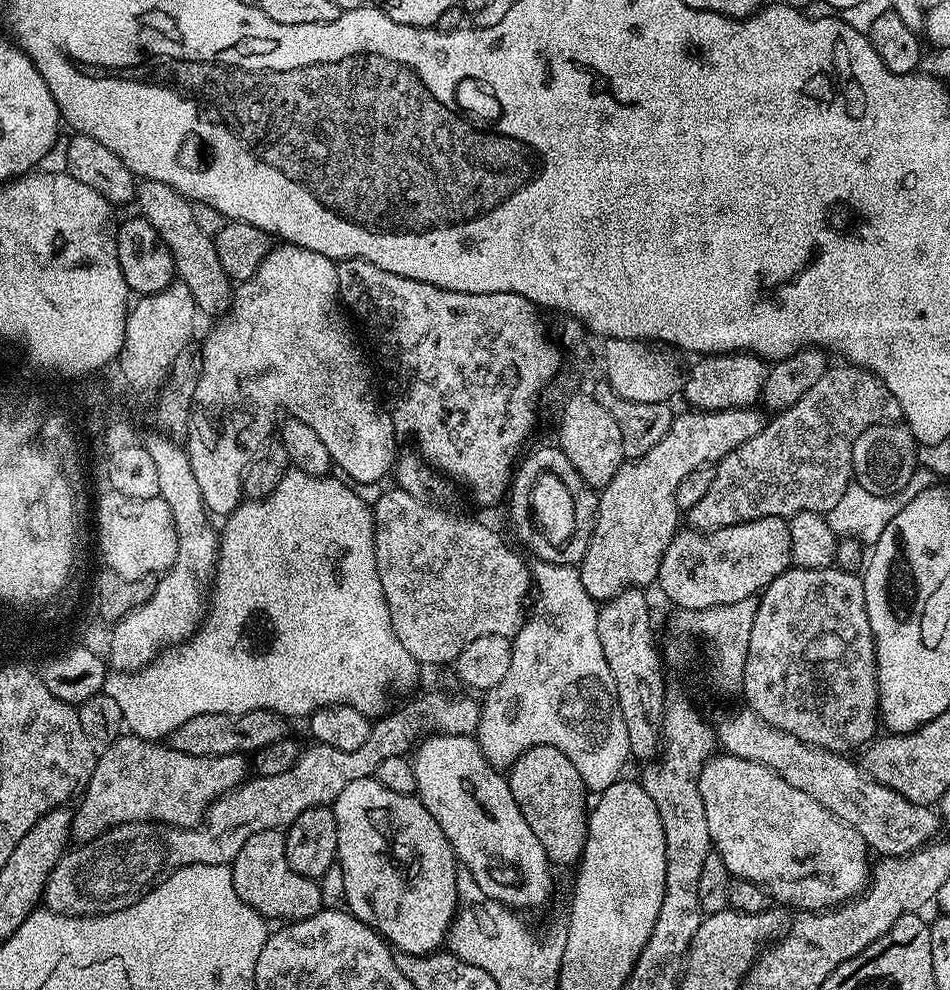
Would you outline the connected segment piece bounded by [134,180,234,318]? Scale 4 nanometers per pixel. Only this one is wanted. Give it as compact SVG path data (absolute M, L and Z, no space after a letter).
M140 180L136 186L136 199L134 201L139 215L143 216L154 230L166 242L176 267L175 275L179 283L184 284L194 294L194 302L201 313L211 318L219 317L228 311L234 295L233 281L229 280L226 270L222 270L222 262L218 262L218 250L213 237L202 233L201 228L193 219L191 209L193 201L183 196L174 186L166 186L166 182L157 180Z

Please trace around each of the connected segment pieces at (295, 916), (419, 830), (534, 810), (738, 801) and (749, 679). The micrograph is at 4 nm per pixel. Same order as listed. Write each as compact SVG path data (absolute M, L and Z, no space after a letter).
M279 828L261 830L259 834L246 838L246 846L238 850L230 867L232 888L238 890L240 902L254 909L256 913L264 917L265 921L305 920L318 914L324 908L319 883L298 874L298 870L290 870L290 862L286 862L284 832Z
M370 776L358 778L358 782L350 782L350 786L338 794L330 807L338 822L336 859L346 886L344 903L347 911L364 924L369 924L401 953L426 956L437 951L448 939L448 930L458 907L458 861L446 834L442 834L442 826L434 822L430 810L426 810L426 806L422 806L415 795L394 794L394 790L386 790L382 782Z
M534 746L512 763L506 779L514 802L518 802L518 810L522 810L522 818L526 818L530 830L534 830L534 838L542 842L549 861L553 865L575 865L588 837L590 796L578 770L574 770L574 762L554 746Z
M714 754L700 771L700 793L712 847L726 864L730 876L754 882L766 889L773 901L784 906L793 904L800 908L796 910L827 910L847 904L869 883L870 849L862 834L830 814L826 806L818 806L810 794L794 790L794 786L774 770L731 754Z
M839 566L830 568L797 568L789 567L788 571L774 578L759 597L756 605L756 617L750 630L750 642L744 667L744 682L742 697L747 707L762 722L770 722L772 728L786 730L786 734L794 734L803 744L812 744L815 748L824 748L827 752L841 754L851 753L851 748L863 749L877 735L878 709L880 706L880 691L876 686L876 639L870 630L870 618L866 614L866 590L863 579L855 571L845 570Z

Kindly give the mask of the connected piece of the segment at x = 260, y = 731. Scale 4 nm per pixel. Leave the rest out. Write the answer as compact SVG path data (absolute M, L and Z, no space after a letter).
M271 708L262 710L250 710L249 712L211 712L210 714L198 714L182 722L178 730L174 730L166 737L169 748L178 750L182 754L194 754L195 756L221 756L222 754L255 754L261 748L270 746L285 739L289 735L289 721L273 712Z

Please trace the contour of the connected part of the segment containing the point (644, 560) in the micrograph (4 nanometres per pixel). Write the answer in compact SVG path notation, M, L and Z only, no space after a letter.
M759 407L731 408L730 410L718 410L717 412L702 412L699 410L677 411L670 422L670 430L662 434L662 442L646 450L646 454L625 459L620 465L618 474L610 478L610 482L599 493L596 505L596 525L592 531L590 542L586 546L586 554L579 562L582 586L586 586L586 594L597 602L612 600L619 592L627 588L655 585L656 575L662 562L662 554L666 552L666 546L676 536L678 525L682 520L682 510L676 504L678 486L685 480L686 474L698 470L703 464L717 465L726 454L738 450L742 442L750 442L762 434L766 423L766 416Z

